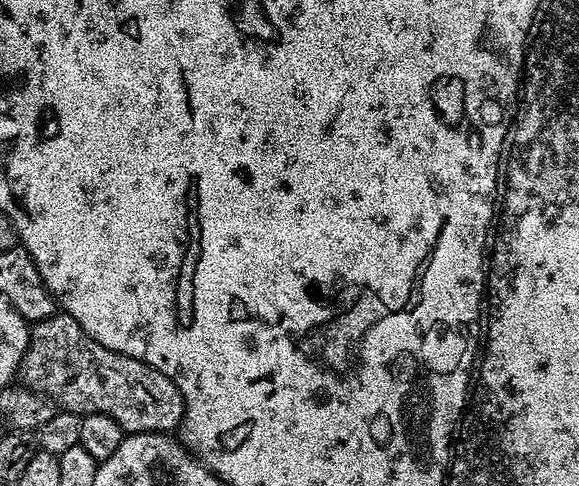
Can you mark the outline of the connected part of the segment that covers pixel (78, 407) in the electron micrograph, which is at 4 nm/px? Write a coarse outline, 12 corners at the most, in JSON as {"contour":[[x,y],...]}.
{"contour":[[68,314],[31,327],[23,381],[128,434],[172,432],[184,397],[162,372]]}

